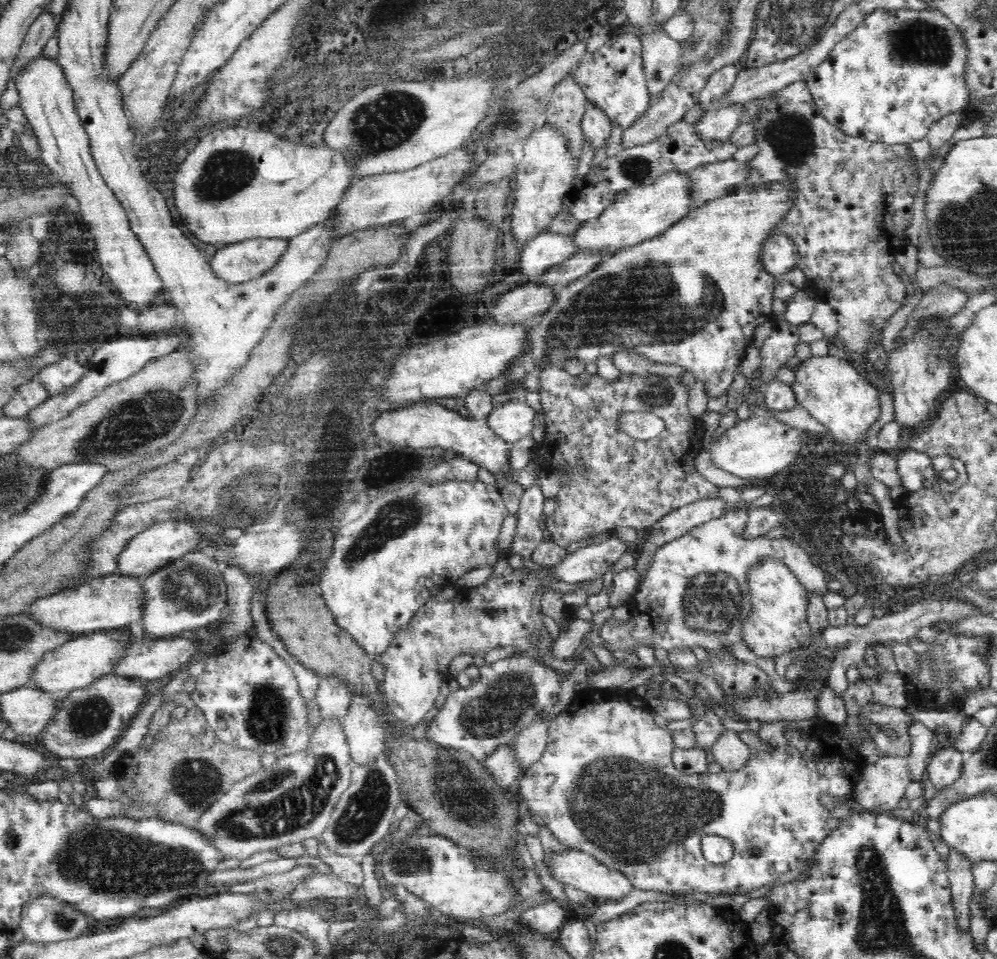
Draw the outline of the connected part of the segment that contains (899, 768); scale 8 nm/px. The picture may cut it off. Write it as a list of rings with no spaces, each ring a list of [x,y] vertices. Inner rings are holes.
[[[884,753],[874,764],[866,764],[861,768],[860,778],[854,786],[854,805],[861,810],[884,812],[898,808],[900,800],[905,795],[906,787],[912,783],[913,776],[910,775],[910,762],[914,760],[914,753],[894,755]]]

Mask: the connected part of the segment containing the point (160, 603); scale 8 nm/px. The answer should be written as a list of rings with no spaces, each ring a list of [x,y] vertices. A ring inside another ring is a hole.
[[[192,550],[143,579],[141,618],[146,634],[160,639],[178,637],[181,632],[220,620],[227,591],[222,569],[208,551]]]

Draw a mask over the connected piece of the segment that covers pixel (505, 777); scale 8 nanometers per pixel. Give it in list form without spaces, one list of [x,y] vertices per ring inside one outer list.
[[[506,742],[506,744],[496,748],[483,762],[483,768],[491,775],[496,786],[503,788],[506,792],[513,790],[521,778],[517,771],[517,762],[511,754],[510,743]]]

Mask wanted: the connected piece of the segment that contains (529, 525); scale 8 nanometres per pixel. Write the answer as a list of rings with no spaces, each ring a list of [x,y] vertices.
[[[538,482],[526,489],[520,499],[517,531],[512,546],[513,552],[526,560],[531,560],[532,552],[543,540],[543,530],[539,524],[544,517],[542,509],[545,499]]]

